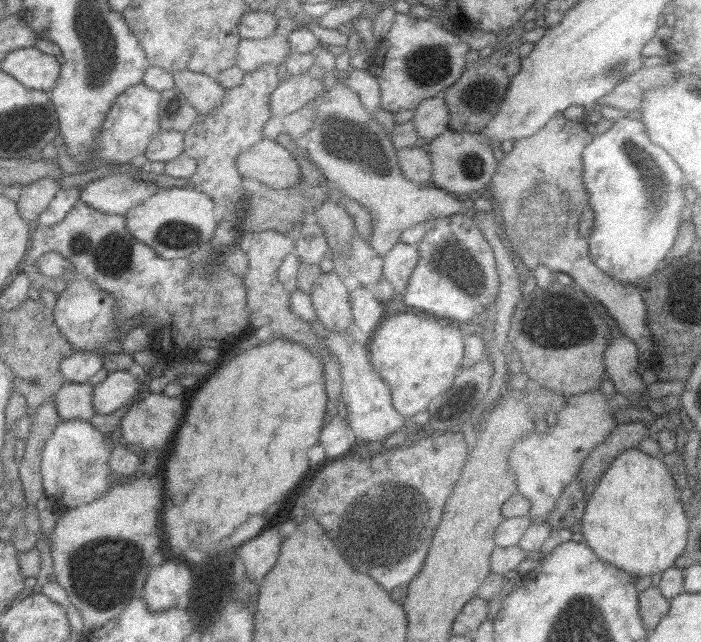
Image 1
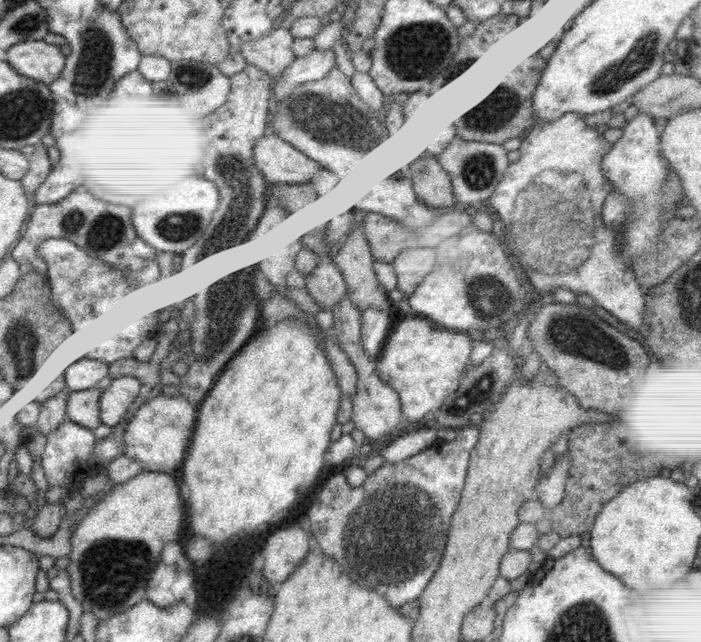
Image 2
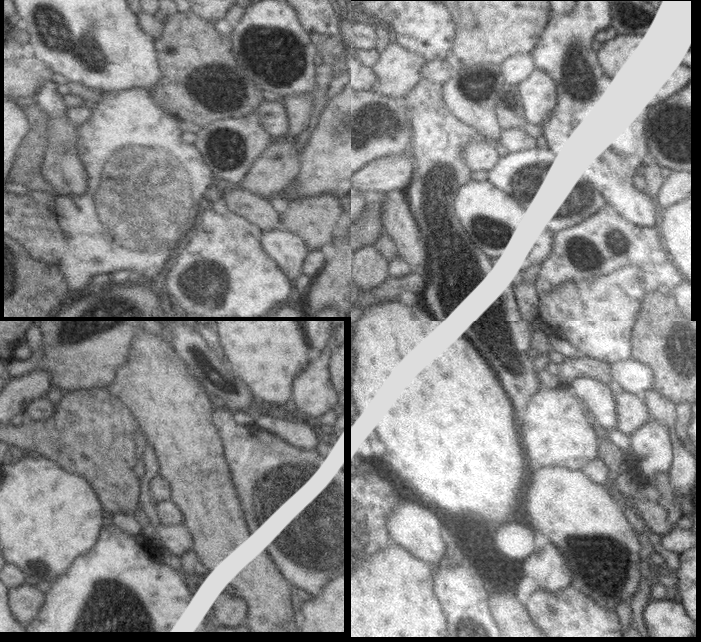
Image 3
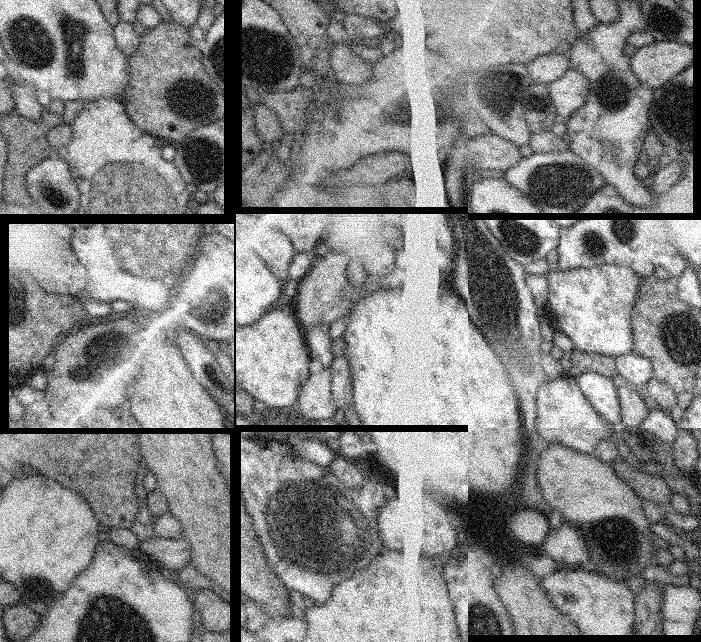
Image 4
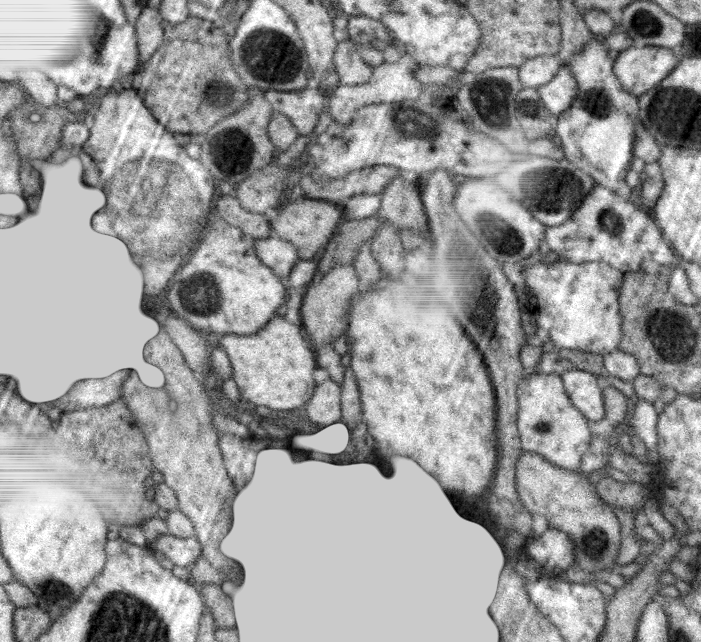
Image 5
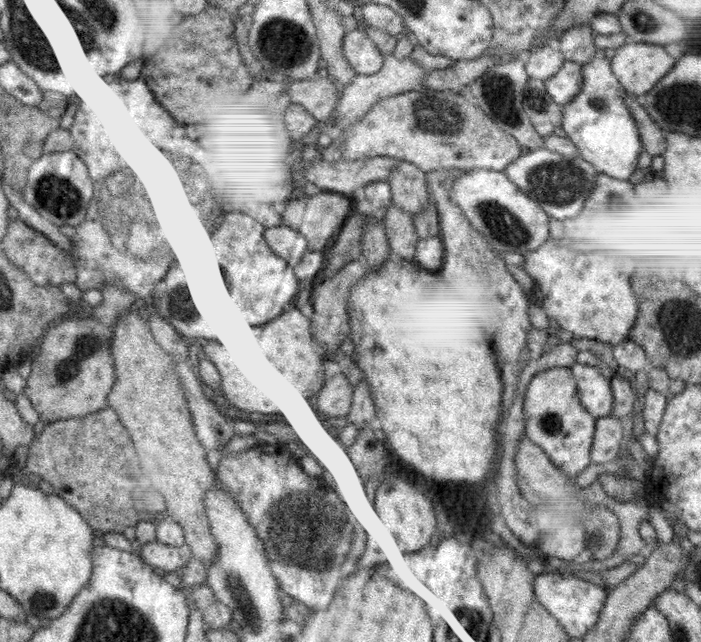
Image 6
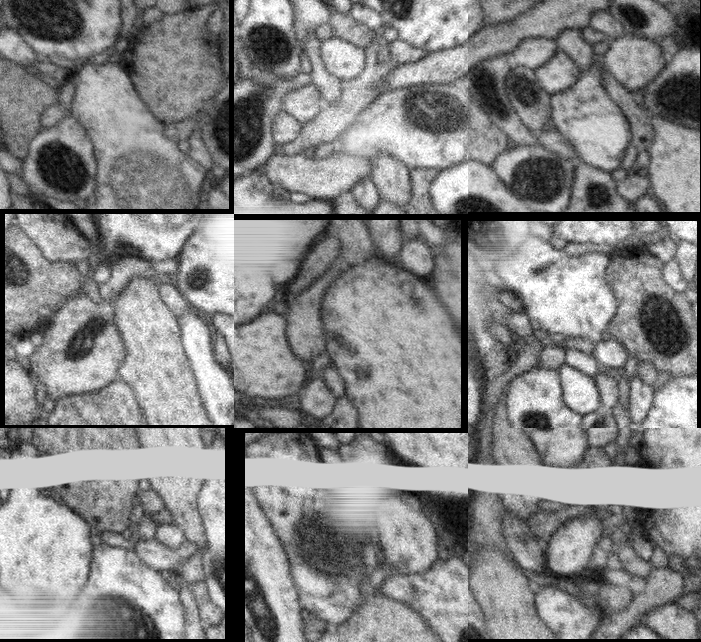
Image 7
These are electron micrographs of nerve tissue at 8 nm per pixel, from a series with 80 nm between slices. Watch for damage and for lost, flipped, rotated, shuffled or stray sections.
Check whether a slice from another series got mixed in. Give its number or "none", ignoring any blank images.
none

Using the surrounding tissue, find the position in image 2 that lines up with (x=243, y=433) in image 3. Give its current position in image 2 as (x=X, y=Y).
(x=450, y=450)

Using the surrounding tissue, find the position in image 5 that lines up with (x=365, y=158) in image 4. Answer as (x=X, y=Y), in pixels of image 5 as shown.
(x=367, y=170)

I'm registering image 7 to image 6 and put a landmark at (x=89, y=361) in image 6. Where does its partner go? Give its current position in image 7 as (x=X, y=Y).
(x=103, y=335)

